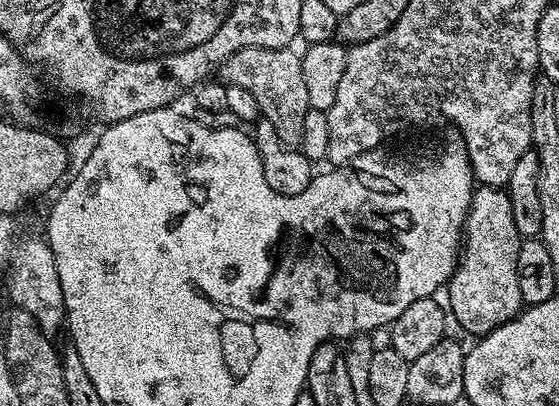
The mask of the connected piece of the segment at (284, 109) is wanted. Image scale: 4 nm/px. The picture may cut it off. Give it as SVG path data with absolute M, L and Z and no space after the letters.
M291 47L287 48L240 48L234 54L230 54L224 59L223 64L219 65L218 72L221 72L225 85L233 84L242 86L242 90L247 90L254 102L258 102L260 116L269 120L277 131L278 138L287 148L299 149L302 142L302 121L308 113L308 99L306 98L306 85L302 78L301 53L292 52Z

